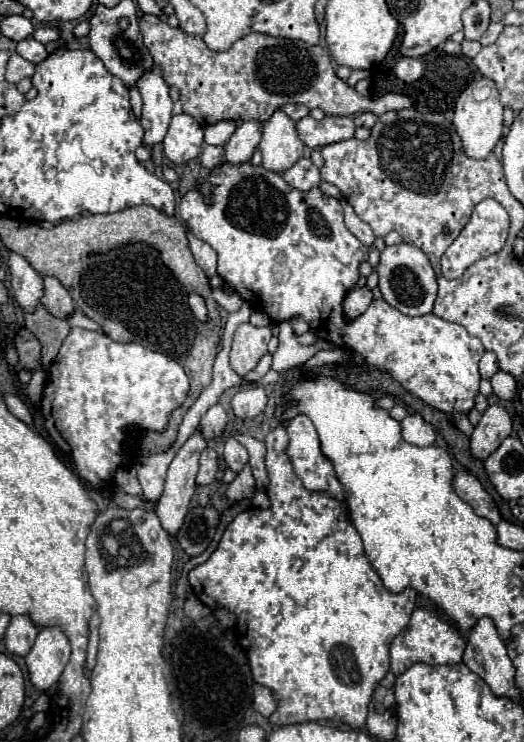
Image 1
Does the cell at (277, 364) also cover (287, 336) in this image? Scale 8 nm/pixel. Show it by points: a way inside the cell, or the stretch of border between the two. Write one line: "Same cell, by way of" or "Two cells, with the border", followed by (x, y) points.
Same cell, by way of (288, 350)

